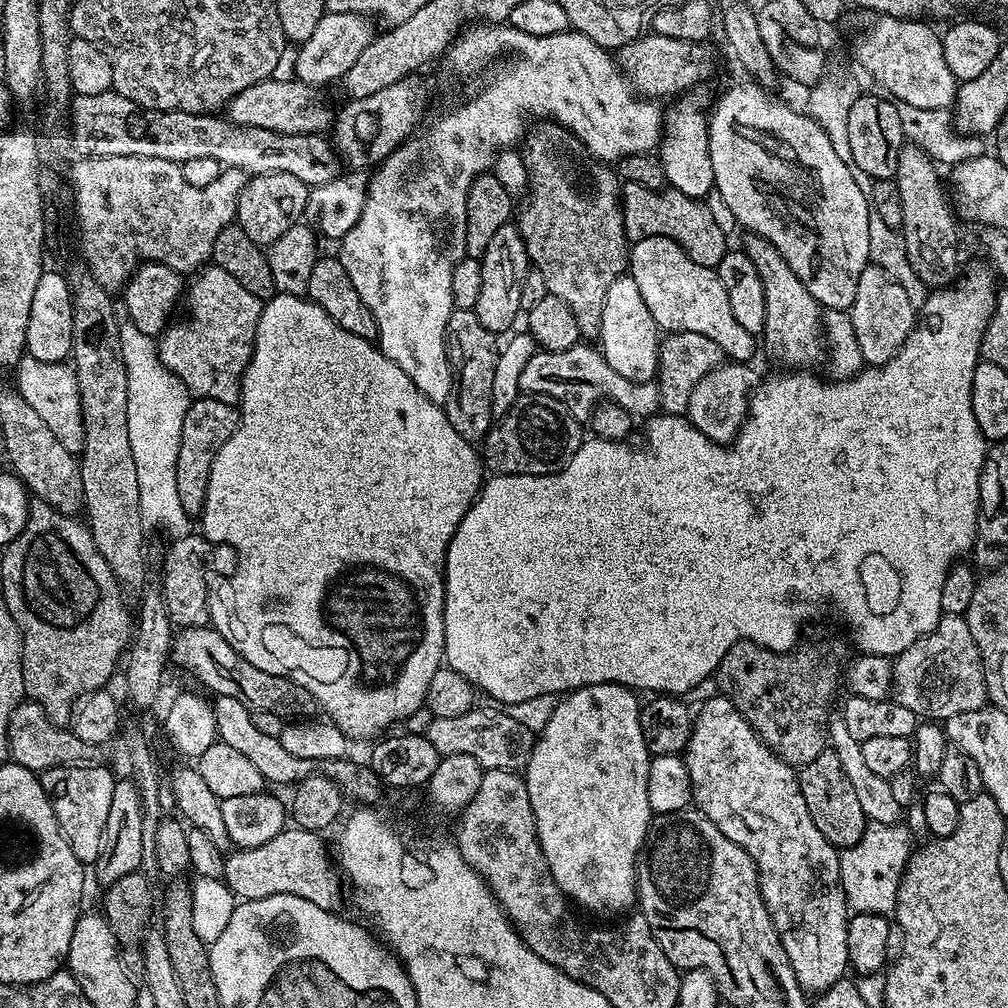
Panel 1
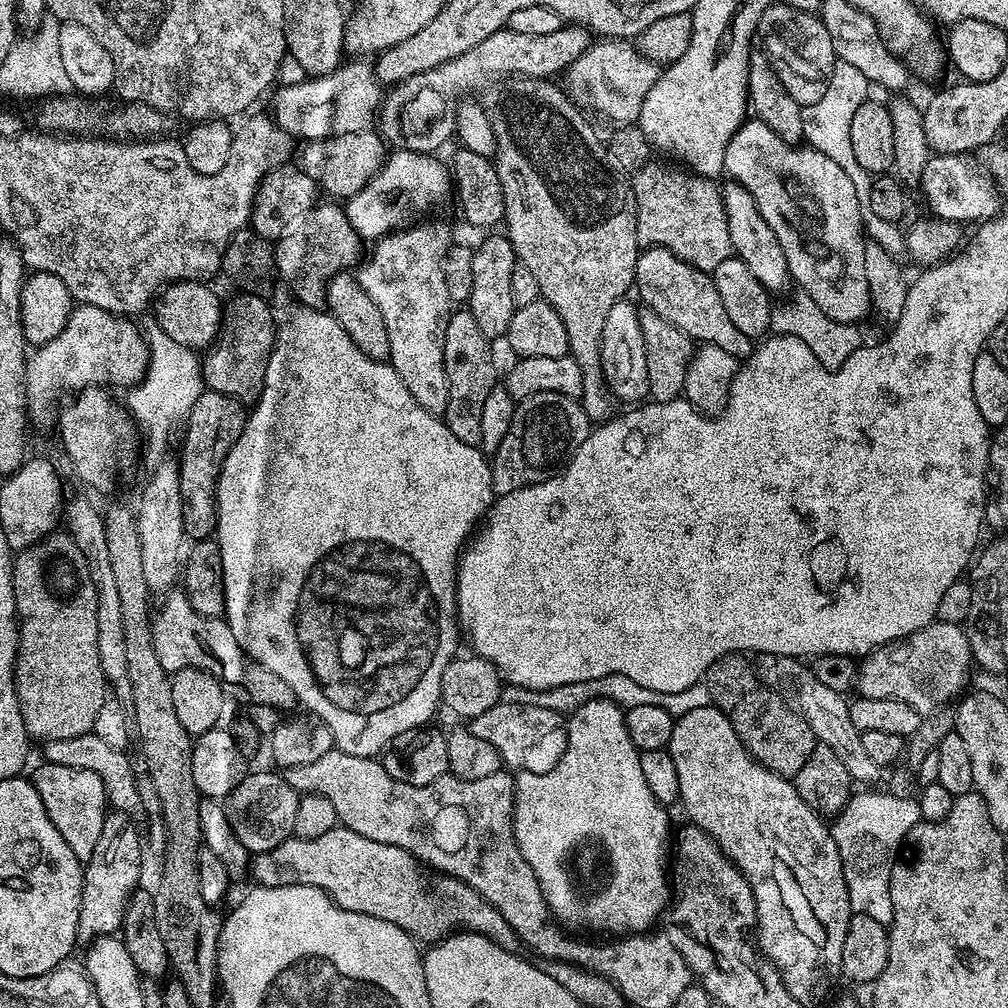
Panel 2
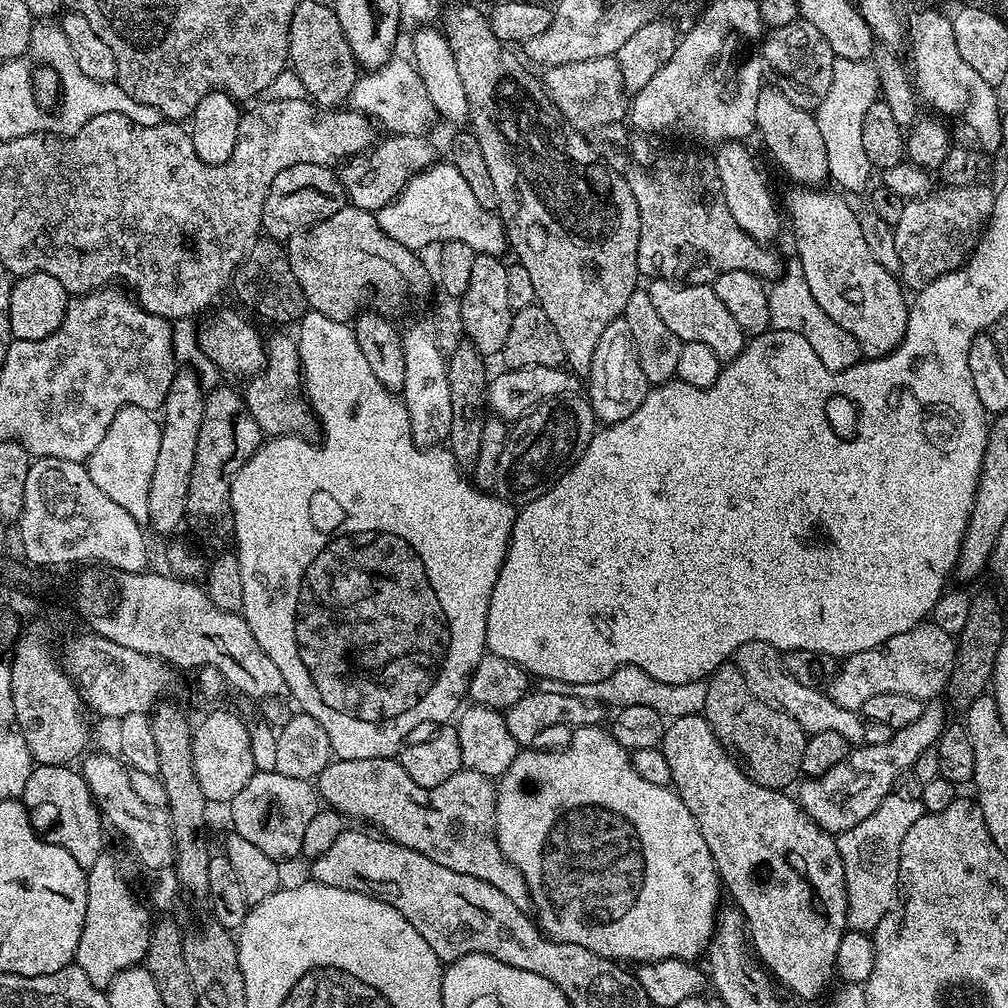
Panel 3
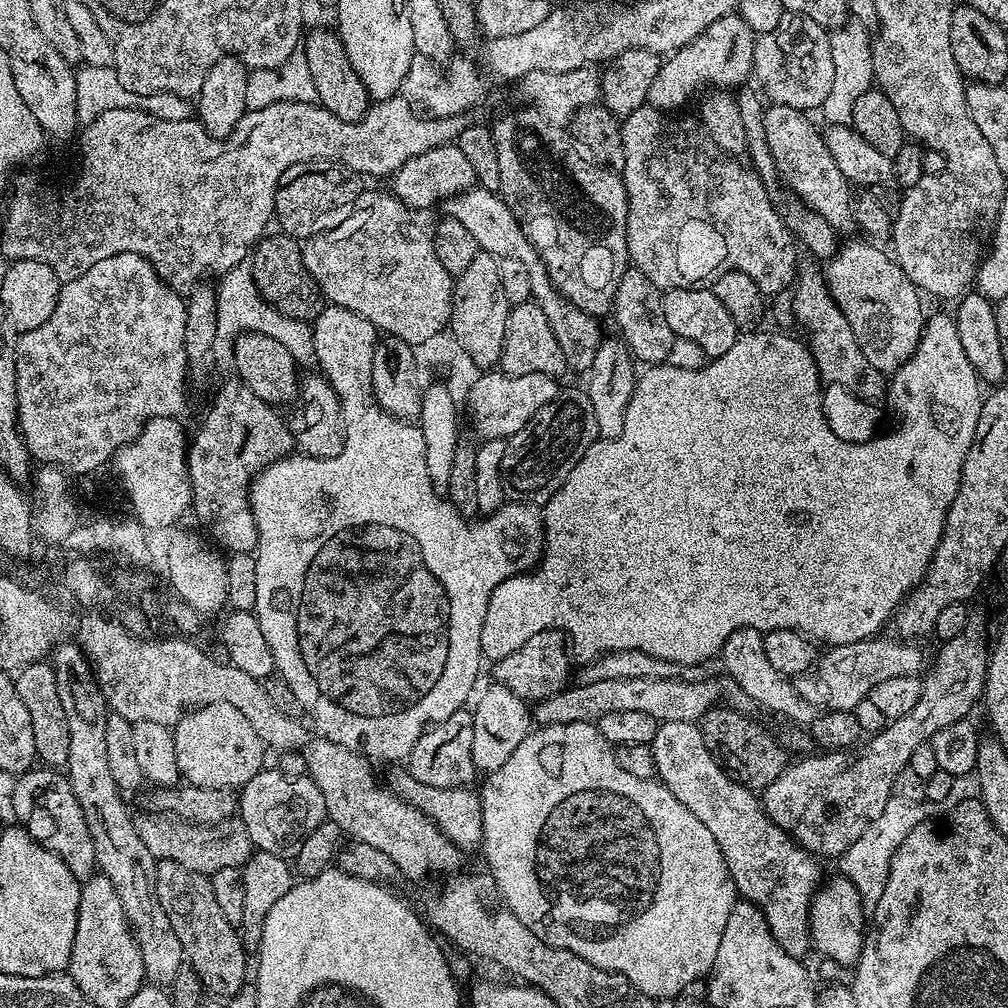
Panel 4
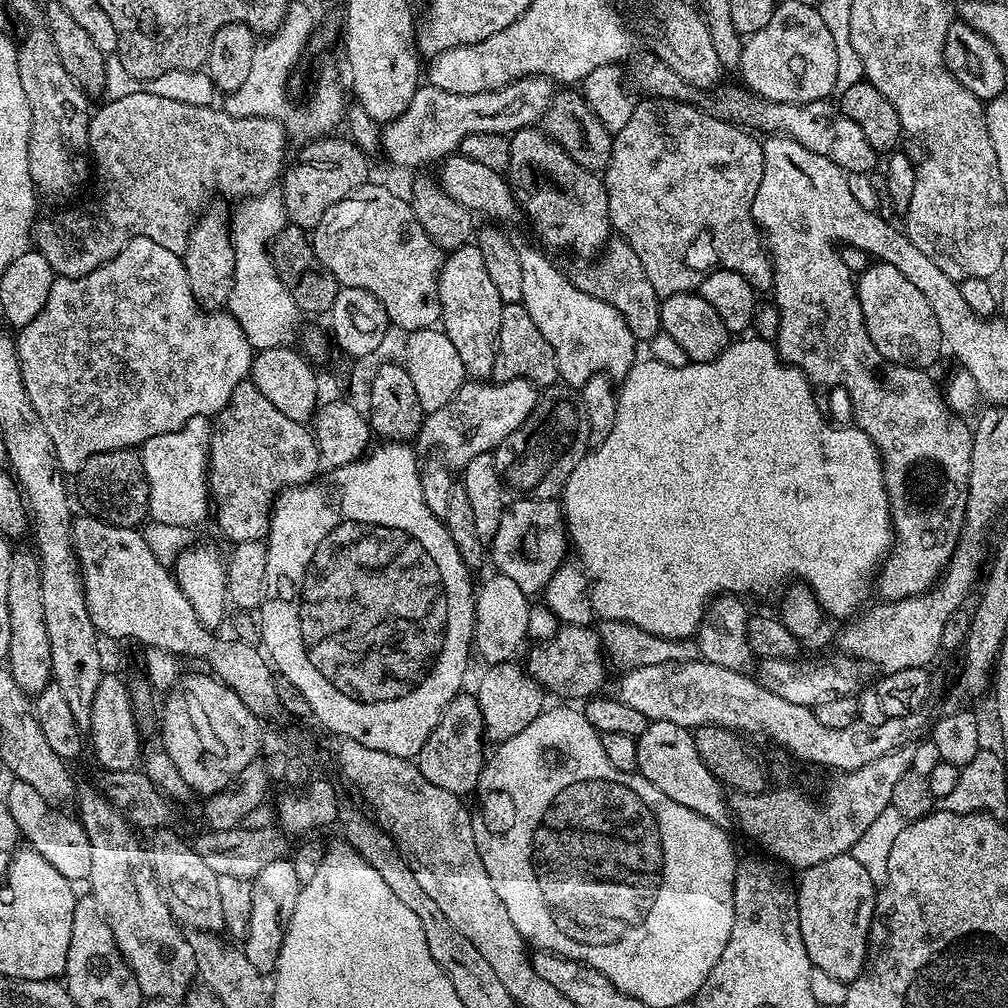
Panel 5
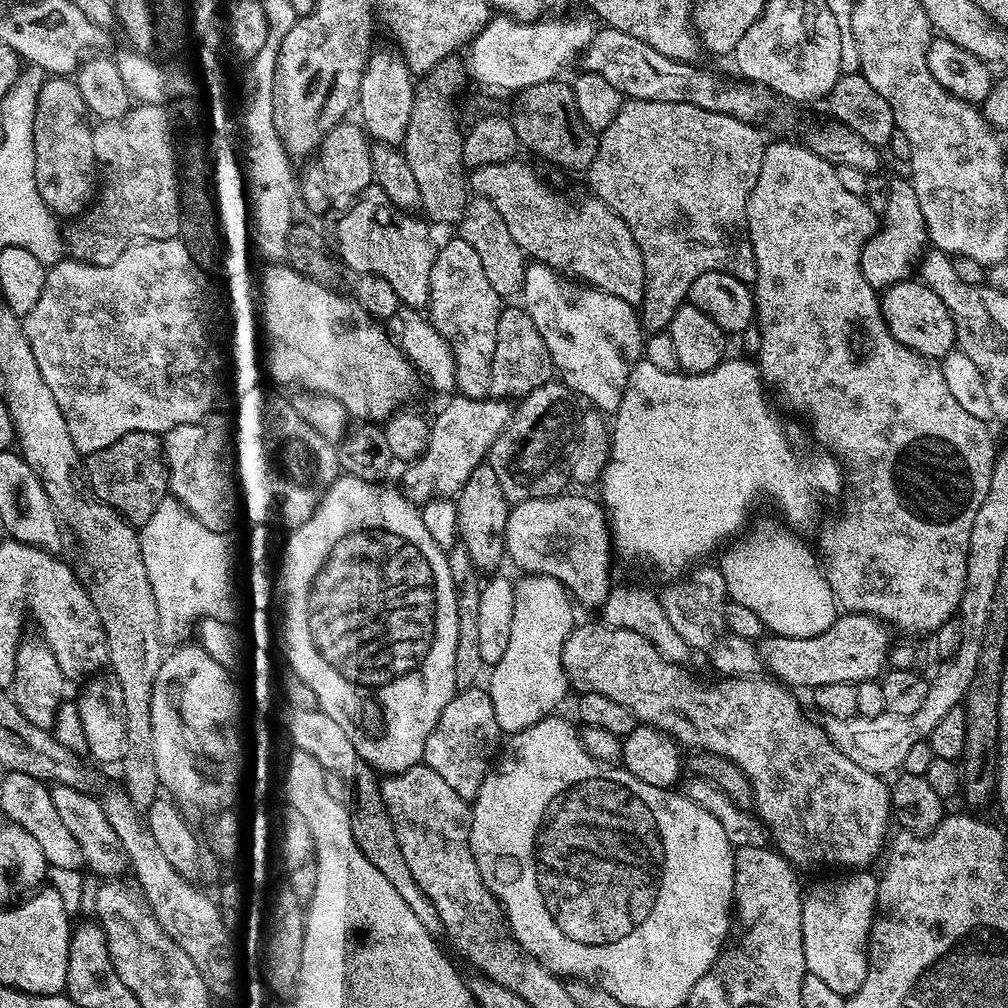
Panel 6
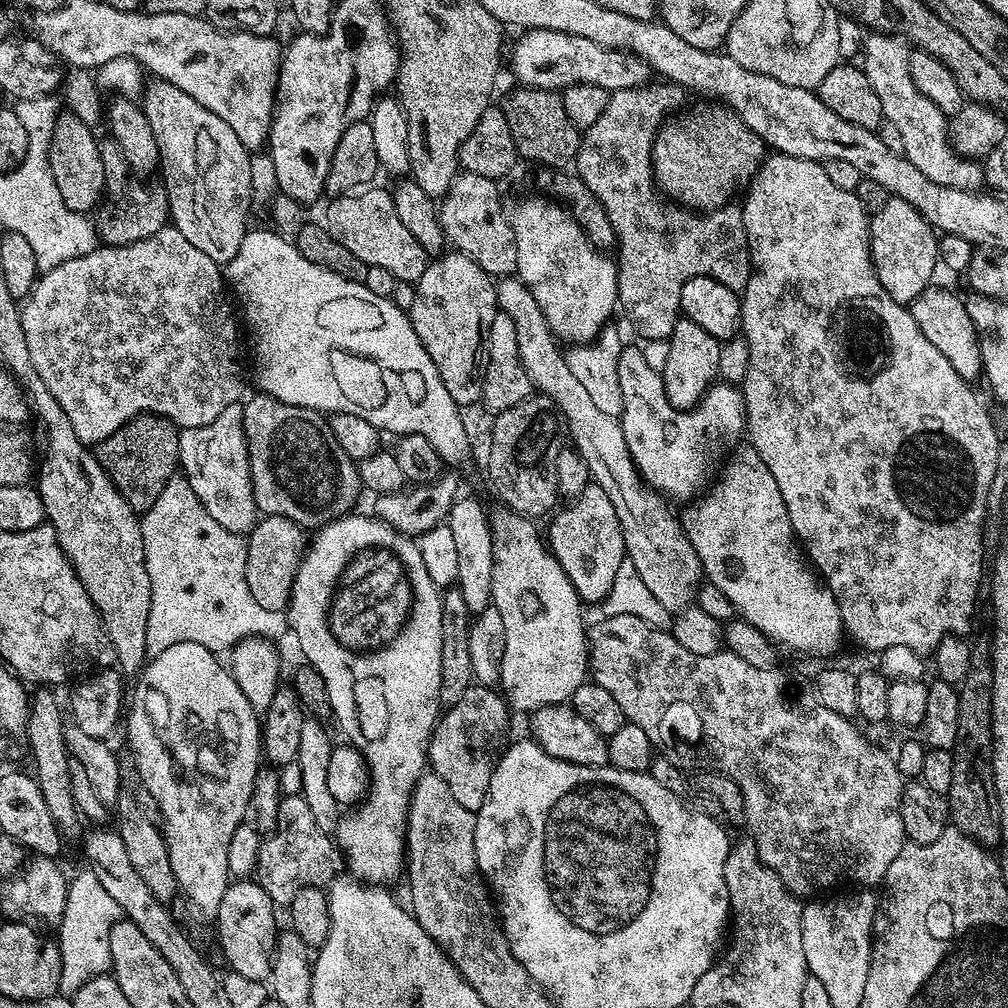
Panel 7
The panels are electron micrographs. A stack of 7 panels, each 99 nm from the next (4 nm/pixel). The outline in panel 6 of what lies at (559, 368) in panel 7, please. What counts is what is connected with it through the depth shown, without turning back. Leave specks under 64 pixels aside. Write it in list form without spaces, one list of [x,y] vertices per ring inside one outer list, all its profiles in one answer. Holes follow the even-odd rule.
[[[704,562],[691,569],[692,580],[684,580],[681,584],[672,584],[658,599],[664,608],[666,618],[670,618],[670,626],[686,642],[689,650],[696,648],[711,649],[717,640],[725,635],[724,605],[728,603],[726,578],[722,578],[719,567]]]

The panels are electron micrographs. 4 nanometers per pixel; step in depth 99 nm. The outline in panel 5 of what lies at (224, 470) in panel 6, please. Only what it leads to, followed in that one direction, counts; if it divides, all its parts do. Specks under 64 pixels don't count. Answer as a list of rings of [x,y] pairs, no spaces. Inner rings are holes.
[[[207,416],[190,418],[180,428],[150,438],[139,449],[146,474],[150,502],[148,515],[155,523],[191,529],[210,516],[208,490],[208,447],[212,441],[212,420]]]

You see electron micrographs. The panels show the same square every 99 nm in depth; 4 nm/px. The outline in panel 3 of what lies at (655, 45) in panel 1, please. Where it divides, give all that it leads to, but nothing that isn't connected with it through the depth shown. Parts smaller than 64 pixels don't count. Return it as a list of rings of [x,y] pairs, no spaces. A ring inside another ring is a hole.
[[[615,56],[586,58],[586,62],[545,68],[542,79],[554,106],[564,115],[564,123],[574,128],[595,130],[606,124],[621,123],[629,115],[630,96],[624,91],[622,70]]]

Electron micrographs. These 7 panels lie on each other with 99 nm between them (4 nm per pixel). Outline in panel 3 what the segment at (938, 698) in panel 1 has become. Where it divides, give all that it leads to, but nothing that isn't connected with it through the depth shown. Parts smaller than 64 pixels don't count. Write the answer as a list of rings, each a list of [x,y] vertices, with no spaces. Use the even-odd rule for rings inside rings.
[[[931,622],[914,626],[906,634],[894,634],[884,644],[843,657],[835,678],[826,685],[828,697],[838,706],[853,710],[863,709],[866,698],[878,694],[910,694],[912,698],[931,701],[948,687],[956,661],[956,641],[957,637]]]

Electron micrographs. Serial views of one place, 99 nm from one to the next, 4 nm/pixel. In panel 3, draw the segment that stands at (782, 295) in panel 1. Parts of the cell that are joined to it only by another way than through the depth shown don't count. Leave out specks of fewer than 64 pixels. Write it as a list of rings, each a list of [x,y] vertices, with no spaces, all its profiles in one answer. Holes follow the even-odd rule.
[[[725,140],[715,145],[714,159],[718,170],[718,178],[722,182],[722,194],[726,202],[726,210],[730,210],[734,222],[738,222],[738,226],[742,226],[742,230],[746,230],[752,238],[761,242],[772,242],[772,239],[780,232],[782,216],[781,213],[780,216],[776,213],[776,204],[772,201],[772,192],[768,189],[768,180],[760,173],[760,168],[756,165],[756,160],[752,157],[752,152],[746,145],[748,144],[739,140]]]

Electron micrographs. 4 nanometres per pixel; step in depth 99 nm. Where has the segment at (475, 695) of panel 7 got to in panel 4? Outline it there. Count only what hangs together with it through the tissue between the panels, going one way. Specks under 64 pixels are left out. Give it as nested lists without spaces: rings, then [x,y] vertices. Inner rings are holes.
[[[467,707],[460,708],[450,714],[445,720],[437,720],[435,724],[425,728],[424,733],[414,742],[414,750],[410,750],[406,761],[406,770],[418,782],[435,788],[462,788],[471,785],[472,779],[478,776],[474,766],[474,750],[470,746],[474,743],[474,718]]]

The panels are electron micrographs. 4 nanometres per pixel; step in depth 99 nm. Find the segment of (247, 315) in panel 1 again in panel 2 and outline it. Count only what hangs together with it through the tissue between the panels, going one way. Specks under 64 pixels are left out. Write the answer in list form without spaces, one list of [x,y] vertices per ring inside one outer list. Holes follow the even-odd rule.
[[[241,291],[232,301],[227,301],[226,311],[222,321],[222,331],[215,344],[211,345],[203,353],[202,371],[204,383],[211,391],[221,392],[227,396],[234,397],[245,406],[255,404],[260,397],[260,391],[264,385],[264,367],[270,358],[272,348],[276,345],[276,333],[278,331],[278,320],[272,317],[272,308],[263,299],[263,295],[255,292]]]

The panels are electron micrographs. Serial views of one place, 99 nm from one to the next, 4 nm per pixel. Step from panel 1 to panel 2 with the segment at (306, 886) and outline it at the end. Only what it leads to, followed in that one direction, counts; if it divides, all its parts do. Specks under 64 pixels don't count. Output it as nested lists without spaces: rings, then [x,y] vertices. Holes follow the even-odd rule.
[[[337,826],[334,830],[326,830],[326,834],[322,834],[319,838],[298,838],[293,835],[288,840],[282,842],[276,849],[272,849],[269,852],[264,852],[257,855],[250,864],[250,876],[257,885],[266,888],[277,888],[278,886],[290,886],[291,884],[301,884],[302,886],[314,886],[320,888],[327,894],[330,899],[340,908],[346,910],[354,910],[355,912],[361,912],[362,914],[370,914],[374,918],[382,918],[386,922],[394,922],[394,926],[398,926],[402,930],[406,930],[417,941],[425,942],[424,940],[432,940],[428,942],[439,942],[444,939],[445,936],[452,935],[453,932],[464,929],[469,932],[481,932],[486,938],[493,940],[498,946],[502,946],[506,950],[516,952],[518,948],[518,941],[516,939],[516,932],[510,926],[510,922],[506,922],[506,918],[498,912],[498,910],[490,902],[478,894],[478,890],[474,890],[470,886],[466,886],[460,880],[454,880],[451,878],[440,878],[440,881],[436,884],[436,892],[432,888],[427,888],[424,885],[424,876],[420,873],[421,865],[418,863],[416,857],[411,856],[406,850],[402,850],[398,846],[386,846],[386,842],[374,842],[370,838],[362,838],[362,834],[354,834],[354,830],[343,826]]]

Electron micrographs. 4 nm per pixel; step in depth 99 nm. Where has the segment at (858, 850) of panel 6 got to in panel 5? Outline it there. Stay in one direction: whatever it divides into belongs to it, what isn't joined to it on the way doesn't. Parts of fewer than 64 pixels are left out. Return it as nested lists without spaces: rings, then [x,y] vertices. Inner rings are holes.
[[[564,624],[557,627],[554,635],[547,637],[543,642],[536,642],[528,652],[528,664],[526,663],[527,675],[531,676],[545,693],[561,696],[564,702],[584,702],[597,695],[604,684],[604,679],[610,673],[606,663],[606,649],[602,643],[602,636],[595,627],[583,624]]]

